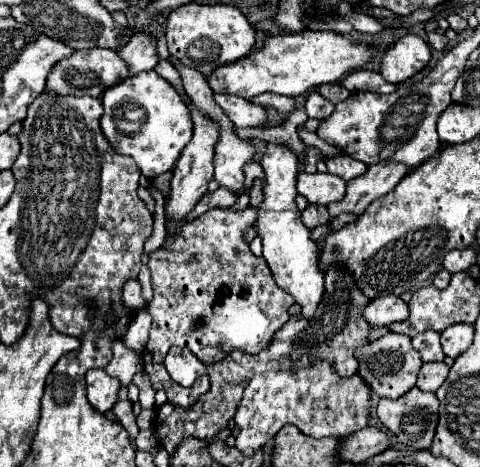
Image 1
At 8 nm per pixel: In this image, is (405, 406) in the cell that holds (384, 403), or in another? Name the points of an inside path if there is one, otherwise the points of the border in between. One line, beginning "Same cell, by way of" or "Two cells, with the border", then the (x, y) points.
Same cell, by way of (394, 407)

